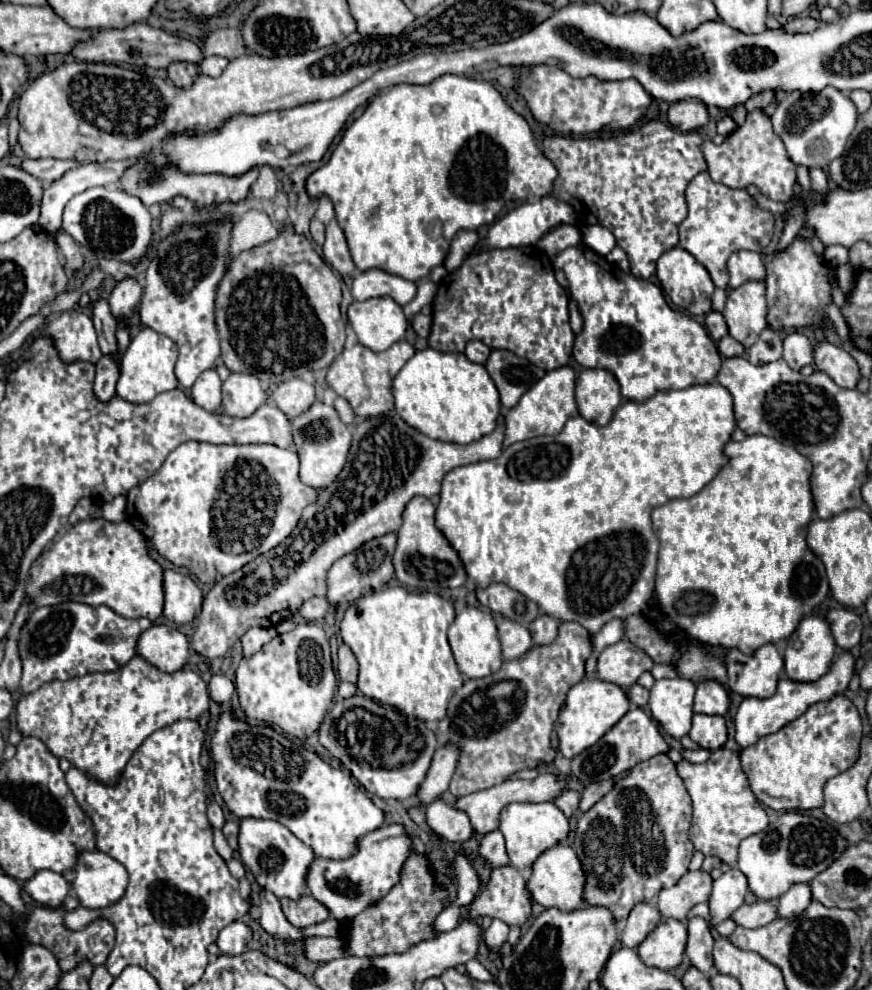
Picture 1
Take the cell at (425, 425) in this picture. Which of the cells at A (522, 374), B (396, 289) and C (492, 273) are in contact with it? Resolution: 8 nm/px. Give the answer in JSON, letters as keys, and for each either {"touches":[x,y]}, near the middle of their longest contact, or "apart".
{"A":{"touches":[495,387]},"B":"apart","C":{"touches":[444,350]}}

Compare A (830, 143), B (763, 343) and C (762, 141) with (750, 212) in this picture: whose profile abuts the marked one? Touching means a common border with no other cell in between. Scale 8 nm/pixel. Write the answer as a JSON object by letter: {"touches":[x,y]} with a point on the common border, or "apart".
{"A":"apart","B":"apart","C":{"touches":[722,184]}}

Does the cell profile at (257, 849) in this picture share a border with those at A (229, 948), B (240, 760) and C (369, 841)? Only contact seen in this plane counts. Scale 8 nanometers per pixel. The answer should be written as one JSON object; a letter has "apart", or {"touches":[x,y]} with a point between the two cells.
{"A":"apart","B":{"touches":[287,828]},"C":{"touches":[306,876]}}

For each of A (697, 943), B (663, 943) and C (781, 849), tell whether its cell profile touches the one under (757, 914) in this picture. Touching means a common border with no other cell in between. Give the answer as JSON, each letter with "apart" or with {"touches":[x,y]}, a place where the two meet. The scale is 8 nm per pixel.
{"A":"apart","B":"apart","C":{"touches":[767,899]}}

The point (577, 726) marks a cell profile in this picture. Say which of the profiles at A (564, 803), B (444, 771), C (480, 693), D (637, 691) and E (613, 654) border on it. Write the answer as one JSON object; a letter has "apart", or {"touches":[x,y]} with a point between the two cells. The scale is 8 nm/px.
{"A":"apart","B":"apart","C":{"touches":[571,687]},"D":{"touches":[629,699]},"E":{"touches":[610,682]}}

